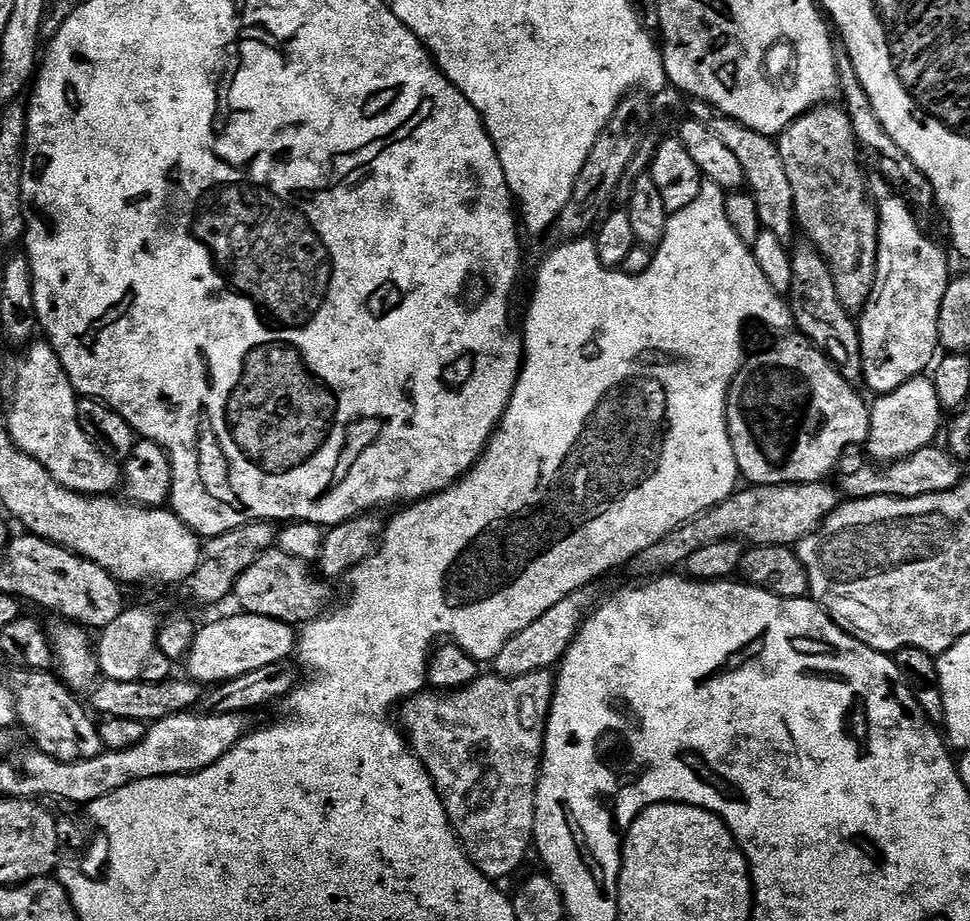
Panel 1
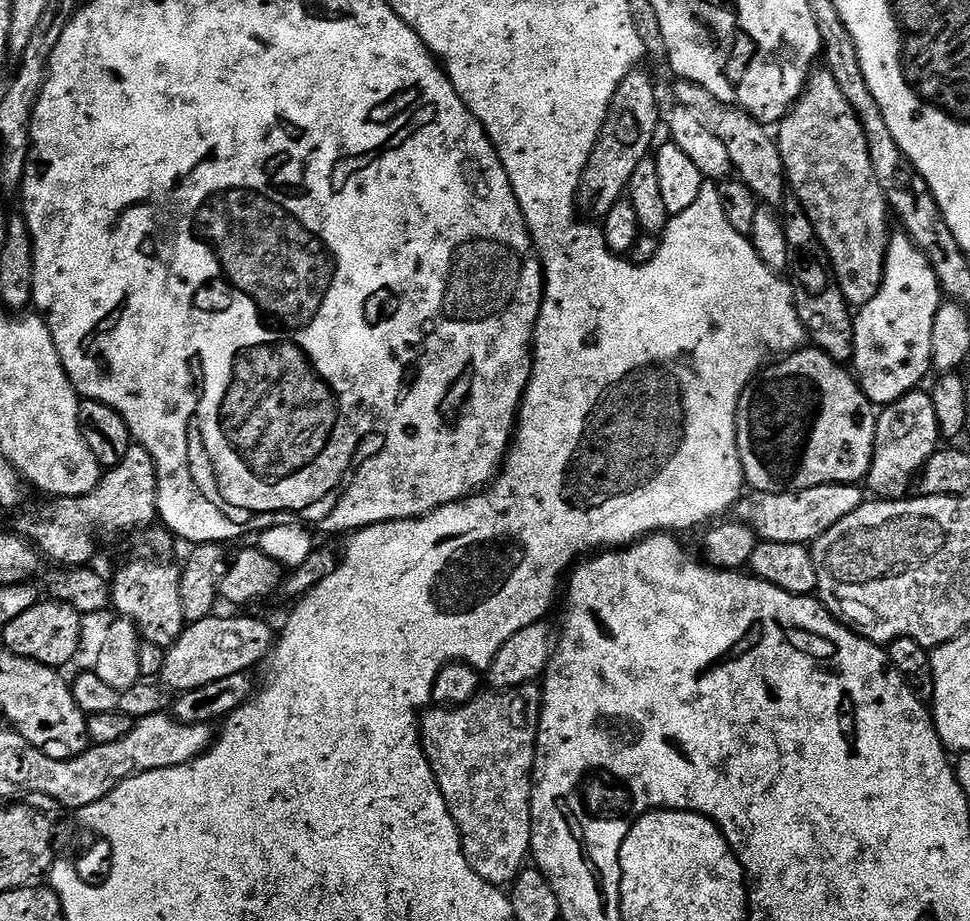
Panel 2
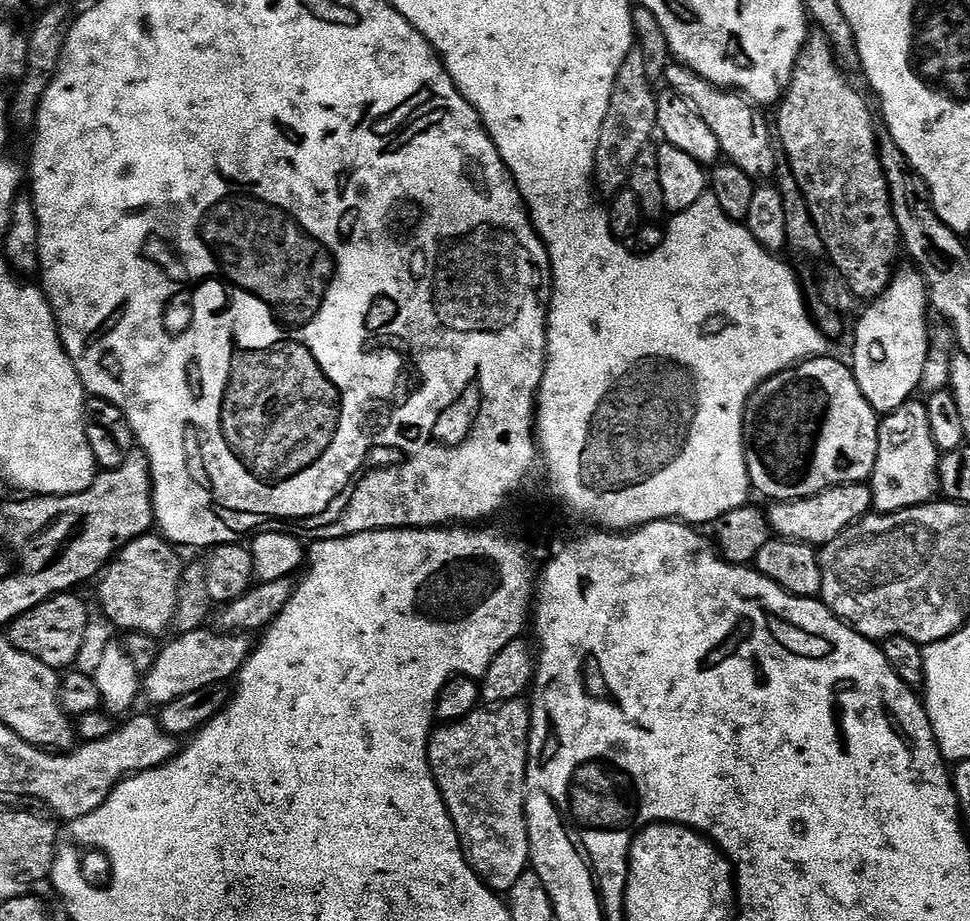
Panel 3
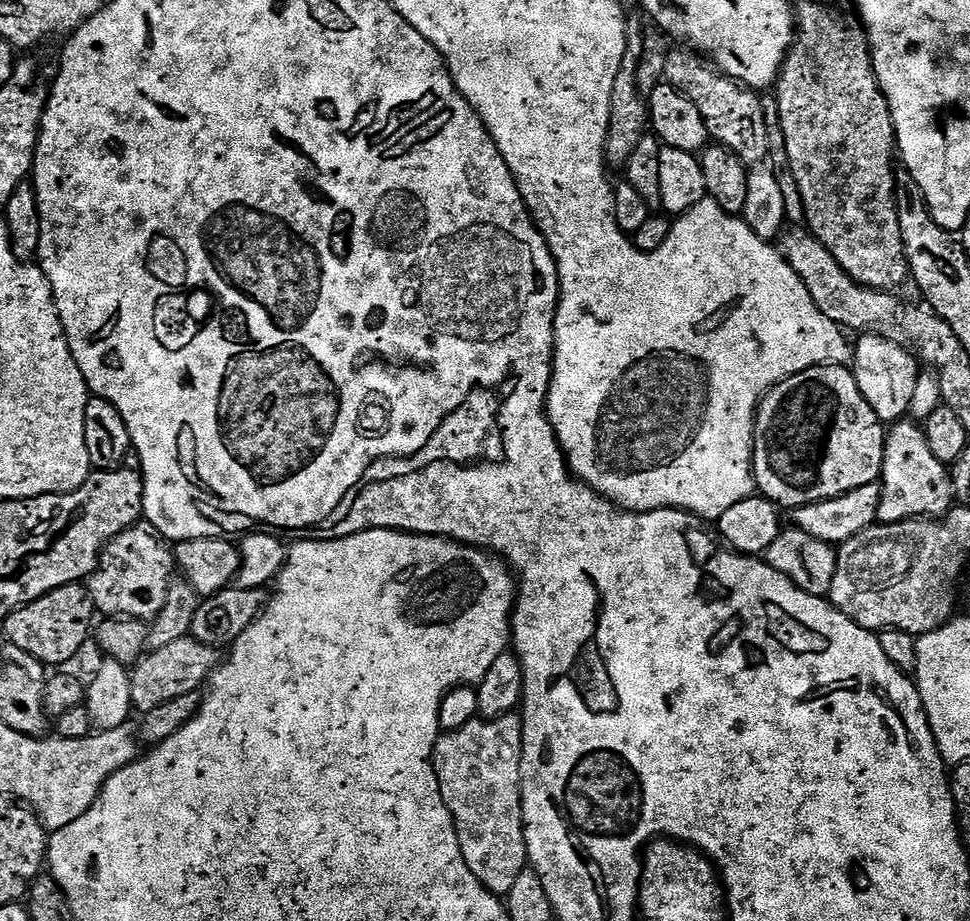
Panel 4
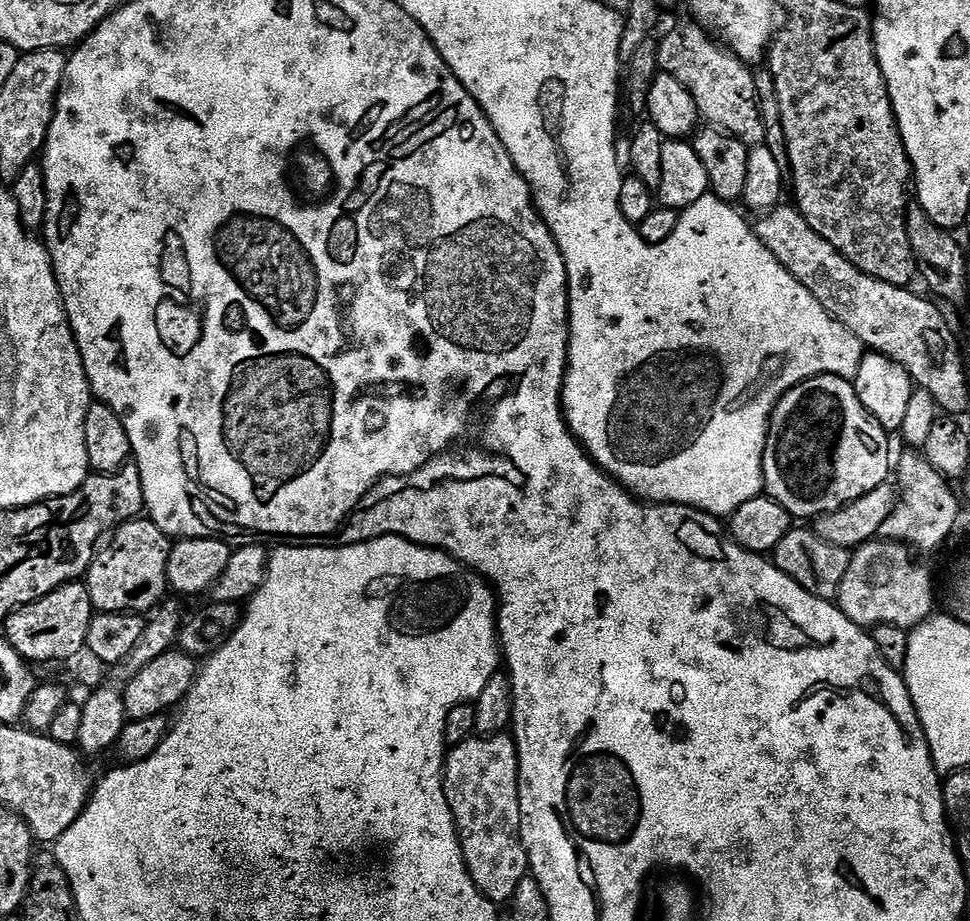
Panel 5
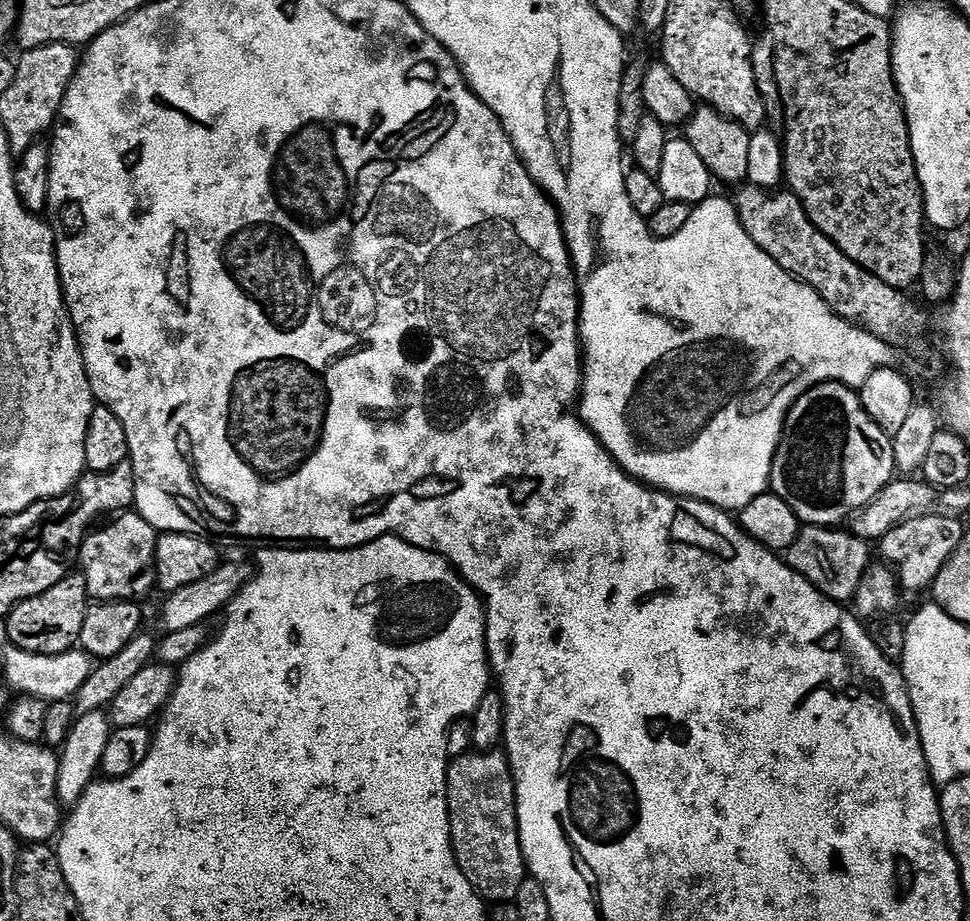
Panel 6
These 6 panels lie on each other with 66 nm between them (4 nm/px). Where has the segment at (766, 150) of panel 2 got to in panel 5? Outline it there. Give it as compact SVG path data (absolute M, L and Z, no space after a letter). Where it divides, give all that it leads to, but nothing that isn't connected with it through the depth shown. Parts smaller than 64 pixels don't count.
M695 22L670 29L664 37L659 37L658 43L660 72L678 78L678 82L686 86L701 117L711 127L719 128L721 132L726 132L749 146L763 145L764 127L756 89L756 72L749 65Z

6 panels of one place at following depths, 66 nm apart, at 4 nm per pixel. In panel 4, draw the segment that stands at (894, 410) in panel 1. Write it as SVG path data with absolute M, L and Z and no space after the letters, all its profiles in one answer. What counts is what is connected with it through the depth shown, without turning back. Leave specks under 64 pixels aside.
M911 419L895 421L884 437L884 465L880 471L880 505L877 521L900 524L917 518L943 518L952 511L952 478L949 469L930 454L923 427Z

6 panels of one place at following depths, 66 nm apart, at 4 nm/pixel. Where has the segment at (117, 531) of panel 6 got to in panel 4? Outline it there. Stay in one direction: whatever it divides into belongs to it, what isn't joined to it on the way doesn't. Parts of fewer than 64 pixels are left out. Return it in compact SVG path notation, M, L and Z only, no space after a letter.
M147 523L136 524L115 536L100 553L96 569L86 581L92 607L104 618L129 616L150 622L164 608L175 568L176 558L169 541Z

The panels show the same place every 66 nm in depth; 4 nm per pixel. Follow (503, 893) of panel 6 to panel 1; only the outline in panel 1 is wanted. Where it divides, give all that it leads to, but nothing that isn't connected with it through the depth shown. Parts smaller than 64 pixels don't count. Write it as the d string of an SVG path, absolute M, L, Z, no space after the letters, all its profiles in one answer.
M551 671L531 672L522 678L502 678L481 674L472 684L455 690L425 690L399 705L399 727L412 753L422 762L442 798L448 823L456 833L464 853L483 876L501 882L524 864L528 848L534 844L536 787L540 777L540 759L544 756L544 728L556 689Z

